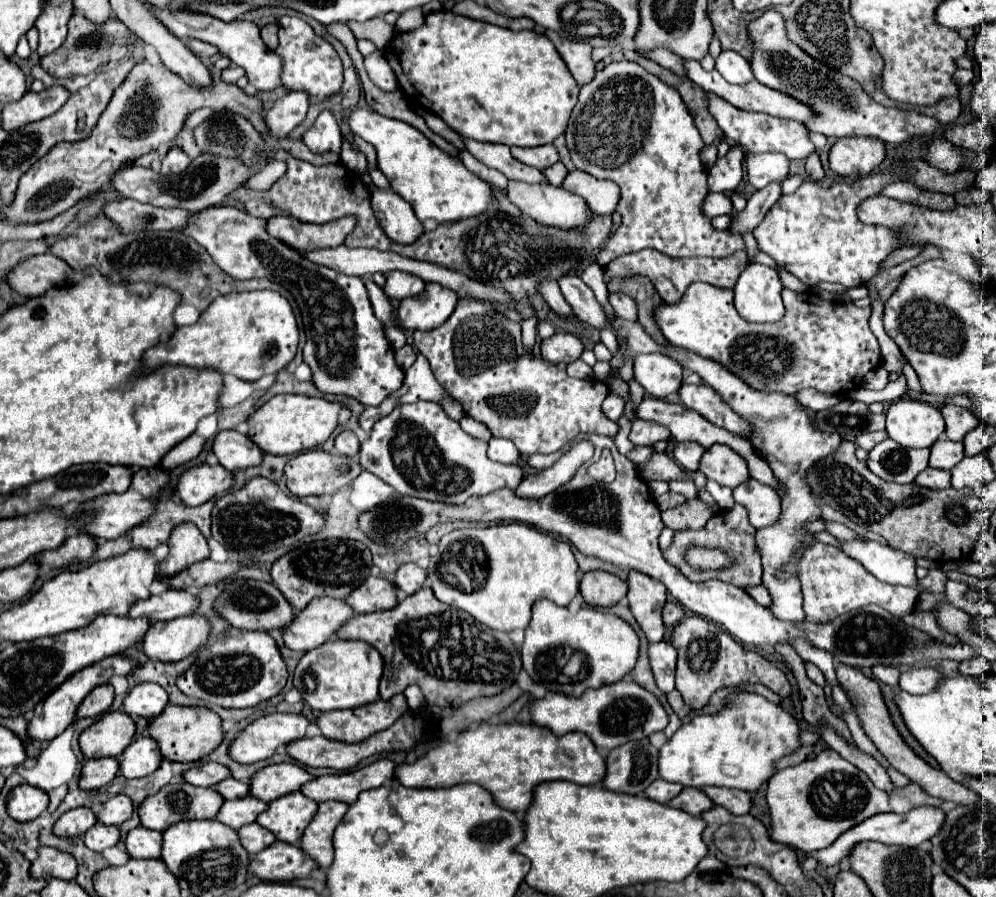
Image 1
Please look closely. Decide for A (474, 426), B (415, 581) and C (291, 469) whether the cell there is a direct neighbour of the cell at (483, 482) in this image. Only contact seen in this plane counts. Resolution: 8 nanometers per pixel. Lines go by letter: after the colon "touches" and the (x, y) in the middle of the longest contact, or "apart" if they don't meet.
A: touches (471, 435)
B: apart
C: touches (360, 463)

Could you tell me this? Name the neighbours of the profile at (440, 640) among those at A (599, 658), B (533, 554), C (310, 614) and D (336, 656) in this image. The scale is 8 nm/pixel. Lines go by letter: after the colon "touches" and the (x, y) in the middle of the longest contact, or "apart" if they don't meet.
A: touches (521, 658)
B: touches (464, 611)
C: touches (343, 624)
D: touches (371, 647)

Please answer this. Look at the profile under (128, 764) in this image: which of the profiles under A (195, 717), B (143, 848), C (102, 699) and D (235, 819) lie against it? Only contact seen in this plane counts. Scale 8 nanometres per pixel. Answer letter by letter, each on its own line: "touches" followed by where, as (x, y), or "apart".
A: touches (157, 745)
B: apart
C: apart
D: apart

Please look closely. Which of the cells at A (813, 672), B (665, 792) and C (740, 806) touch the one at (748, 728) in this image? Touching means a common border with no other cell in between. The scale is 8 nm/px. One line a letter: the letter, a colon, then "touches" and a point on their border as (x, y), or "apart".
A: apart
B: touches (671, 781)
C: touches (726, 787)

